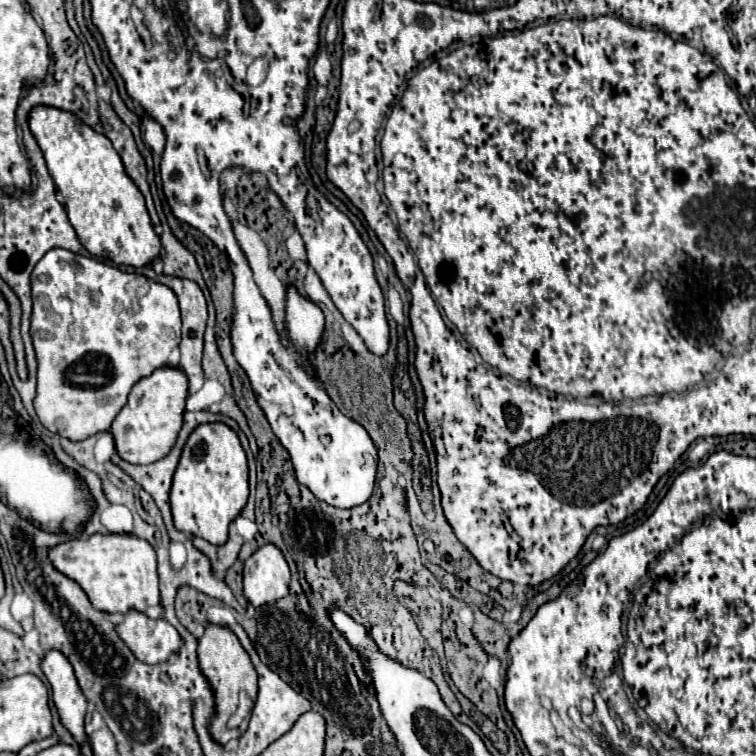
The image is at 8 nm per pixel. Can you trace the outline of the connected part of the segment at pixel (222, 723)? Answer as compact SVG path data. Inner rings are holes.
M206 623L204 635L202 635L200 641L198 641L198 659L200 659L202 673L206 675L206 679L210 681L210 685L212 685L212 689L214 689L214 693L216 693L216 715L214 715L214 719L212 719L212 723L210 723L210 733L212 733L212 737L214 737L218 743L226 745L230 739L238 739L238 737L246 731L246 727L248 727L248 713L250 713L250 707L254 705L254 701L256 701L256 697L258 697L258 677L256 677L256 669L254 669L254 665L252 665L250 655L246 653L246 649L240 645L238 637L234 635L234 631L232 631L230 627L226 627L226 625L216 625L216 623ZM244 697L248 697L248 713L246 713L246 717L244 717L236 727L228 727L228 719L240 709L240 703L242 703Z

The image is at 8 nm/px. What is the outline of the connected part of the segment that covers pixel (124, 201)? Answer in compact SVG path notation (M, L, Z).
M36 105L36 109L32 109L28 125L44 153L48 173L64 197L68 219L80 243L94 257L104 257L118 265L142 267L152 263L152 259L160 255L162 243L152 229L144 195L124 171L124 163L112 147L112 141L88 125L78 133L72 113L46 105Z

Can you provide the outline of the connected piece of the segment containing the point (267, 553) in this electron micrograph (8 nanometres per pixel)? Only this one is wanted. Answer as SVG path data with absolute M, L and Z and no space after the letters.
M274 543L262 545L244 561L244 595L254 607L288 595L288 585L290 569Z

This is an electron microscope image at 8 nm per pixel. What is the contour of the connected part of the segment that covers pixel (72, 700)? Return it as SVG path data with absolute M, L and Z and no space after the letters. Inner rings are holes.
M50 649L42 659L42 671L52 687L52 699L64 727L74 735L78 745L84 743L88 739L84 731L86 697L76 681L70 661L58 649Z

